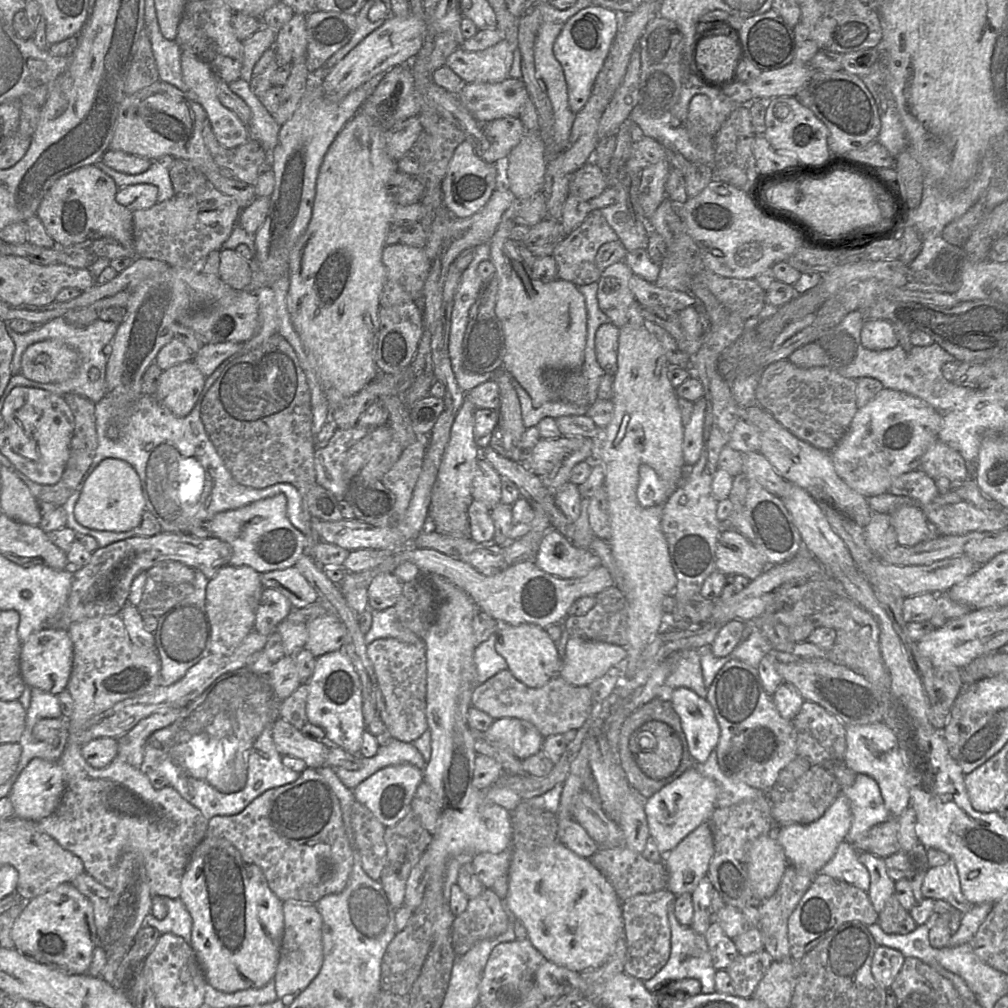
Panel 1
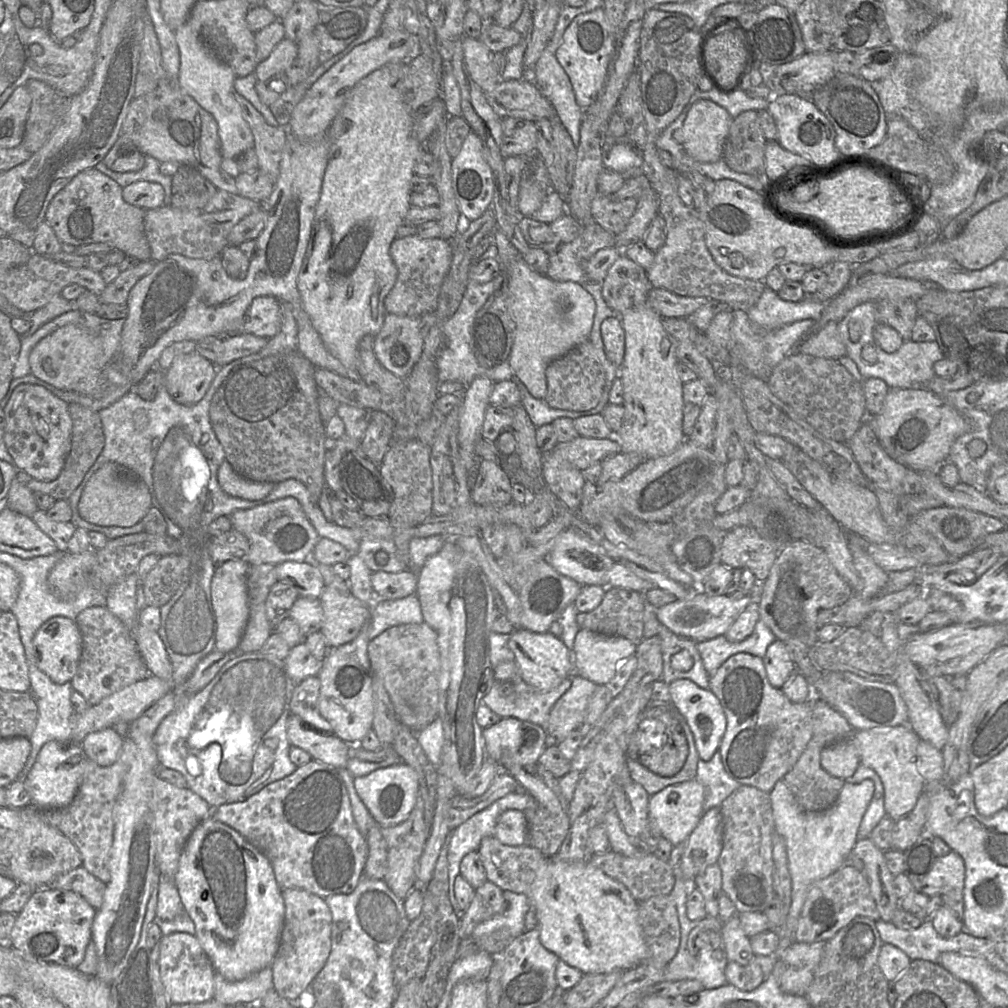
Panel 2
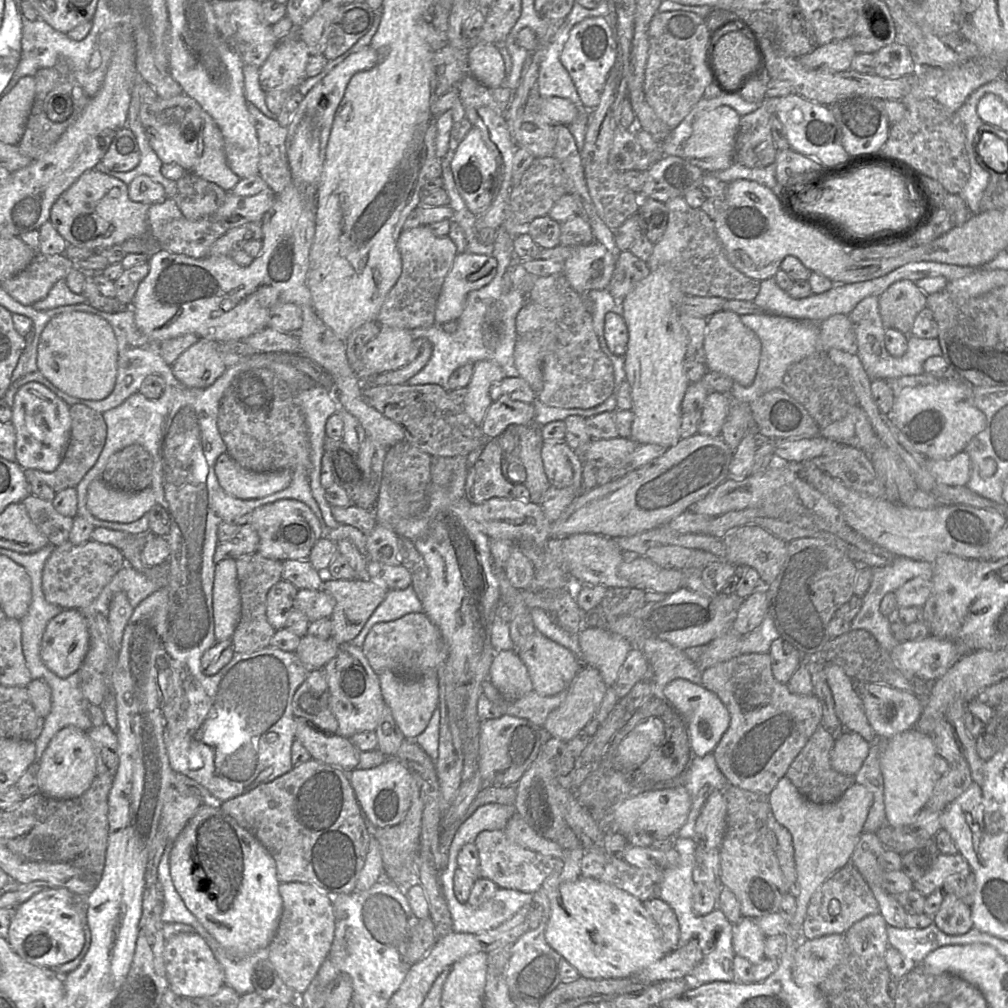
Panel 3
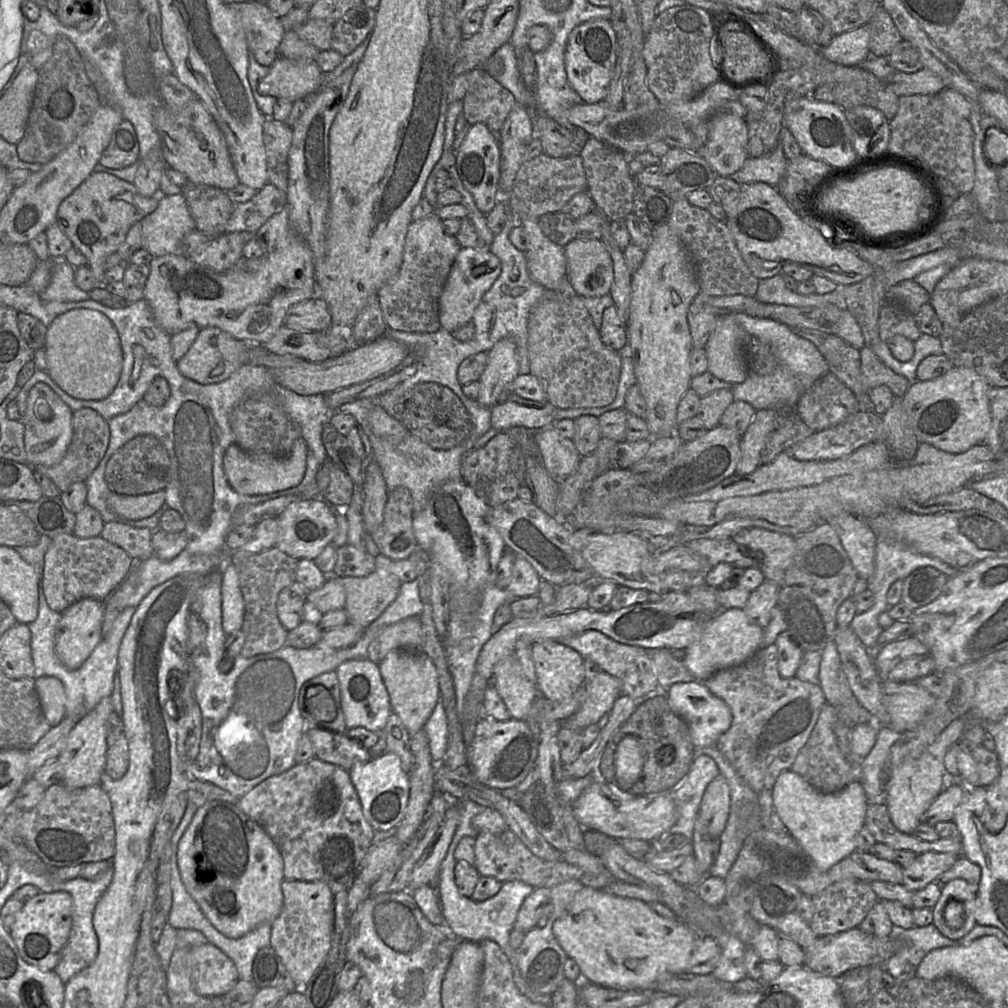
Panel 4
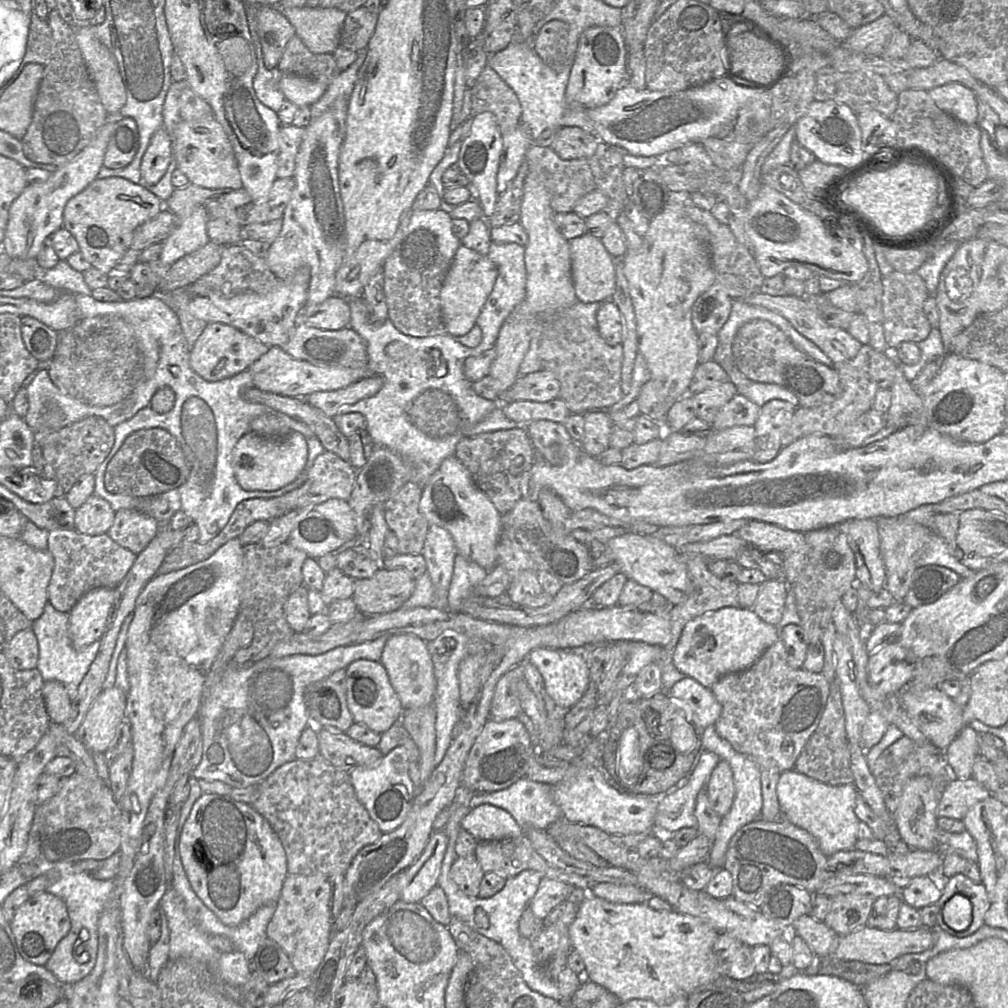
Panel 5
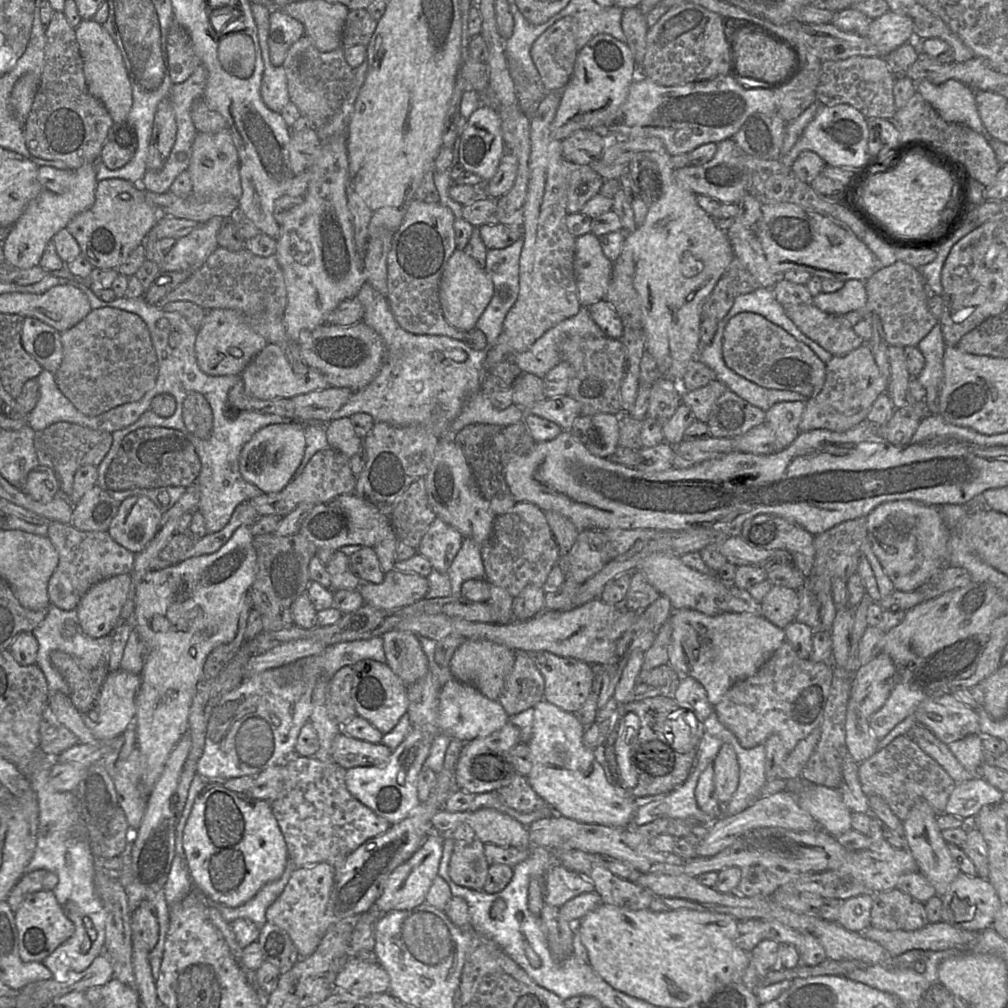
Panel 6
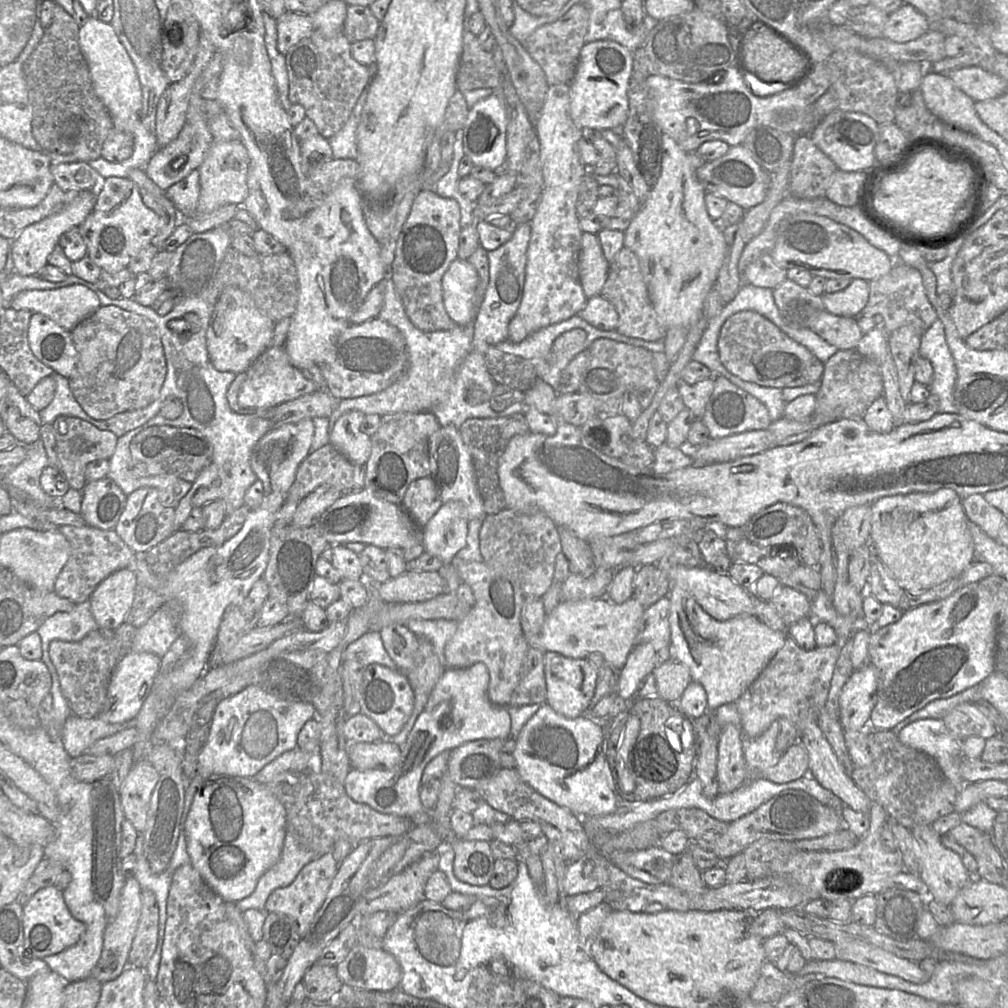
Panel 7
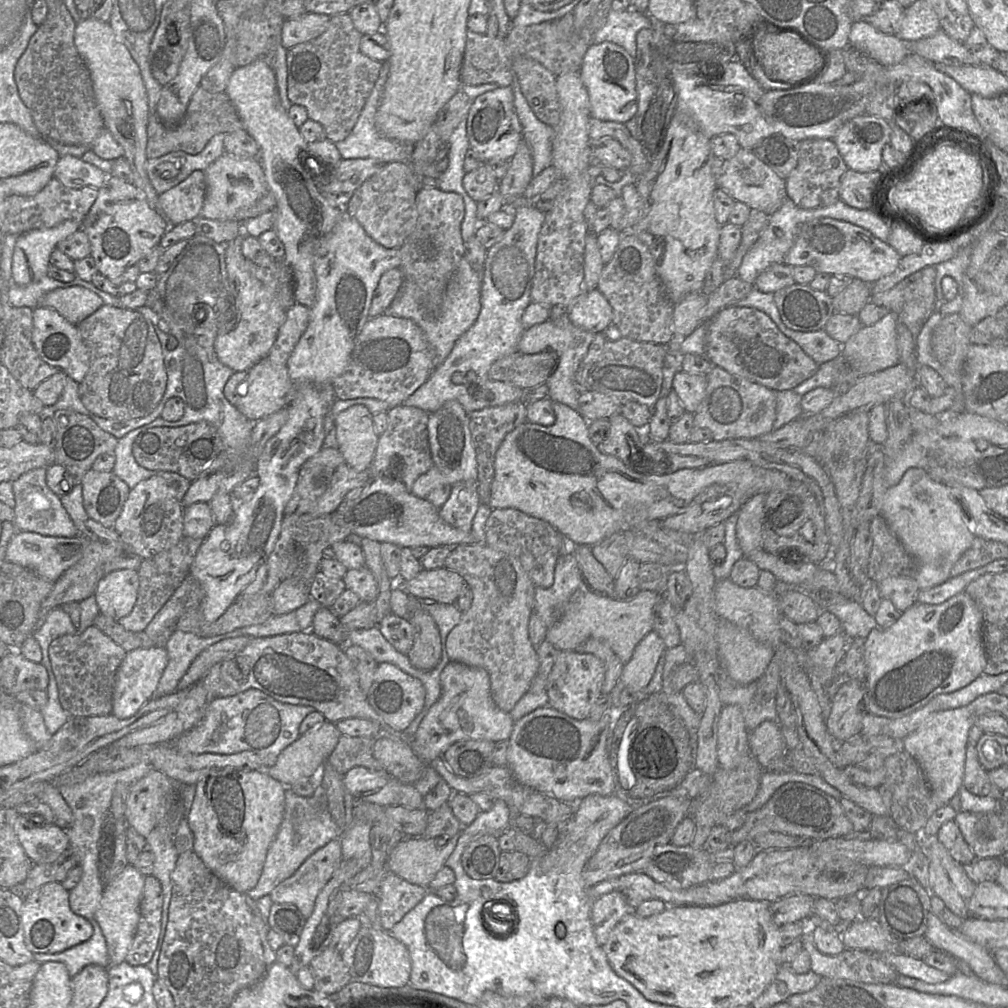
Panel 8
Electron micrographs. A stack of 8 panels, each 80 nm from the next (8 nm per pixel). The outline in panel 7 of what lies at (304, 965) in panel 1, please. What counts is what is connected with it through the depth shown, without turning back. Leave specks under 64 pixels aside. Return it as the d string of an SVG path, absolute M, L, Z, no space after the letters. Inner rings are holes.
M331 852L326 853L306 864L295 879L286 887L274 890L268 897L265 910L268 913L284 914L296 921L300 939L303 938L310 924L325 901L331 882L337 872L338 863Z

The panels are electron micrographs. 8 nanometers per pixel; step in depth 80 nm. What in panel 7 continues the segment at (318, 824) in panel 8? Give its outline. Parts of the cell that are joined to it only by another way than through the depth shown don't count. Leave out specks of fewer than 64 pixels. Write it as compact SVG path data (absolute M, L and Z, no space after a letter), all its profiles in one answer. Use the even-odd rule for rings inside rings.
M287 831L278 862L259 878L252 894L236 902L236 906L241 912L249 909L265 910L266 901L274 890L291 884L306 864L320 856L300 846Z

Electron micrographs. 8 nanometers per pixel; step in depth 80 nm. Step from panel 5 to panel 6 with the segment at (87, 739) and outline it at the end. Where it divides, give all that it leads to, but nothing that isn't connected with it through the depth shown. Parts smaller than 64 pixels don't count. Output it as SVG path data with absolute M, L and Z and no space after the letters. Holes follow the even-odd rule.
M121 668L108 673L94 706L86 714L83 714L85 725L96 739L112 740L133 725L140 686L140 674L130 673Z

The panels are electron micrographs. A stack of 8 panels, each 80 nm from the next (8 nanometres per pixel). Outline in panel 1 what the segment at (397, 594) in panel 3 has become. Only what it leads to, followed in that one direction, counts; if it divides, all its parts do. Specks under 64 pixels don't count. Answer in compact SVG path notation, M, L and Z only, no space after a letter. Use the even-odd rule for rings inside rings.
M394 606L382 611L373 611L373 623L365 636L368 644L380 638L393 638L406 644L422 646L422 640L406 629L397 619Z

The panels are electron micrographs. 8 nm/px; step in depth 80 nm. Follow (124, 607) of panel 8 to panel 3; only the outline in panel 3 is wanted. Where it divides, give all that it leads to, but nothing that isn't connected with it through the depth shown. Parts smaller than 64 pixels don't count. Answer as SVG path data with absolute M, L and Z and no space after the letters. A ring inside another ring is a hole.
M65 609L52 618L43 633L40 656L45 666L60 678L78 671L88 650L89 630L79 609Z

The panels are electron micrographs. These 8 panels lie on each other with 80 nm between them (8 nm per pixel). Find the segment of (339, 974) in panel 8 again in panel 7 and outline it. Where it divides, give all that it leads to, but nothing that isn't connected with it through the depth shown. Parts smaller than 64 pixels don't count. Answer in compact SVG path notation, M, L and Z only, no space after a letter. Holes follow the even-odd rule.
M314 963L303 978L306 999L310 1002L329 1002L334 999L343 983L337 975L335 966L324 966Z

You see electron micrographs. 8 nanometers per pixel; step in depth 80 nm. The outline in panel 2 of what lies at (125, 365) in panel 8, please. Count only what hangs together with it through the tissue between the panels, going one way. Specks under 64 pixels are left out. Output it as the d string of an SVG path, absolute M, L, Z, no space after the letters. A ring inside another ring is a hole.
M75 325L60 327L42 338L29 355L31 374L55 388L100 398L106 389L104 357L99 339Z

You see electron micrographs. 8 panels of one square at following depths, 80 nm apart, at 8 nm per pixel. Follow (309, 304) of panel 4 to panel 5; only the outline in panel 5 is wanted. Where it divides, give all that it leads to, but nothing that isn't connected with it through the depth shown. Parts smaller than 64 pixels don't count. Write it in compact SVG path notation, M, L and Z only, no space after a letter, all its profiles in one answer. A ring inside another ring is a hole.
M333 295L325 301L304 306L297 314L297 324L306 324L323 330L349 327L351 308L349 301Z

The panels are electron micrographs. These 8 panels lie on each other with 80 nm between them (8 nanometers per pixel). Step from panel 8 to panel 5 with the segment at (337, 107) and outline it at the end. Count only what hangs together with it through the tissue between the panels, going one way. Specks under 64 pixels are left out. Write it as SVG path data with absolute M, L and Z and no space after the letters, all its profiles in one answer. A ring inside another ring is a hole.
M297 36L287 43L277 68L329 85L341 72L332 53L314 53Z

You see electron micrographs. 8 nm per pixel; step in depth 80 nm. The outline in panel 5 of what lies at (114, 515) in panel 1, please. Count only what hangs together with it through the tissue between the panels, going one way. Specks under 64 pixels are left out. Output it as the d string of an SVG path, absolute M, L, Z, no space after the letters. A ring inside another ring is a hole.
M178 489L152 496L143 496L132 510L147 514L157 521L166 524L171 516L181 510L180 493Z

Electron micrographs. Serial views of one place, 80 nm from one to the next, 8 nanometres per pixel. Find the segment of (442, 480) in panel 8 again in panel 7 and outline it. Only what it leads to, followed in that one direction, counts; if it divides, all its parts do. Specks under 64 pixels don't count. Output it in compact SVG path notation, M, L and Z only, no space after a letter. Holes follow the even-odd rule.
M431 476L414 480L399 503L409 514L414 524L423 529L441 508L443 502Z

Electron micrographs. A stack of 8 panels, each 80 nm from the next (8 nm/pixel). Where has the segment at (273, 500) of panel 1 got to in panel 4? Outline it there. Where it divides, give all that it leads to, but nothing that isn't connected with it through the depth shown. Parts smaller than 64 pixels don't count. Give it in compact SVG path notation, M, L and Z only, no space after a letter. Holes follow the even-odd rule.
M302 499L288 505L277 517L280 523L280 533L275 547L297 560L313 561L333 541L336 534L335 515L331 505L324 500Z

